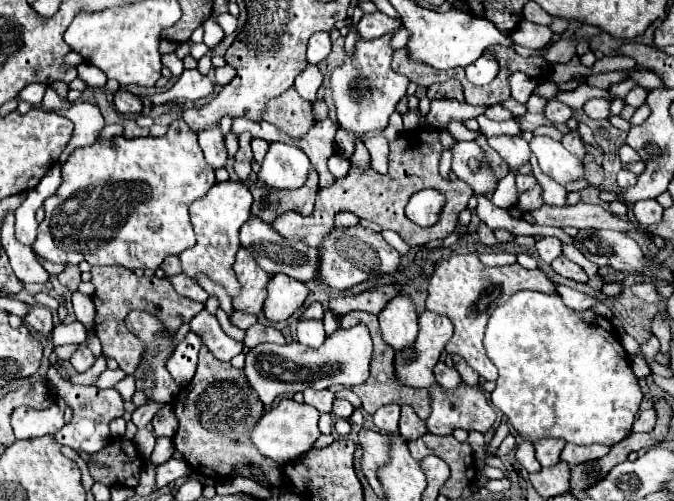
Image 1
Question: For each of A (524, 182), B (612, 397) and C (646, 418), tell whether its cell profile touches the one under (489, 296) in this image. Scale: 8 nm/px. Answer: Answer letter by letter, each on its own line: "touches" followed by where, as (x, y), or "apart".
A: apart
B: touches (491, 314)
C: apart

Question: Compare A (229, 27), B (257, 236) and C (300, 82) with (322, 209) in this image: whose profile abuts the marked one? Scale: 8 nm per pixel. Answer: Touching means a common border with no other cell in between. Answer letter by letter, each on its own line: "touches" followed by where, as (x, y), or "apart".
A: apart
B: touches (294, 238)
C: apart

